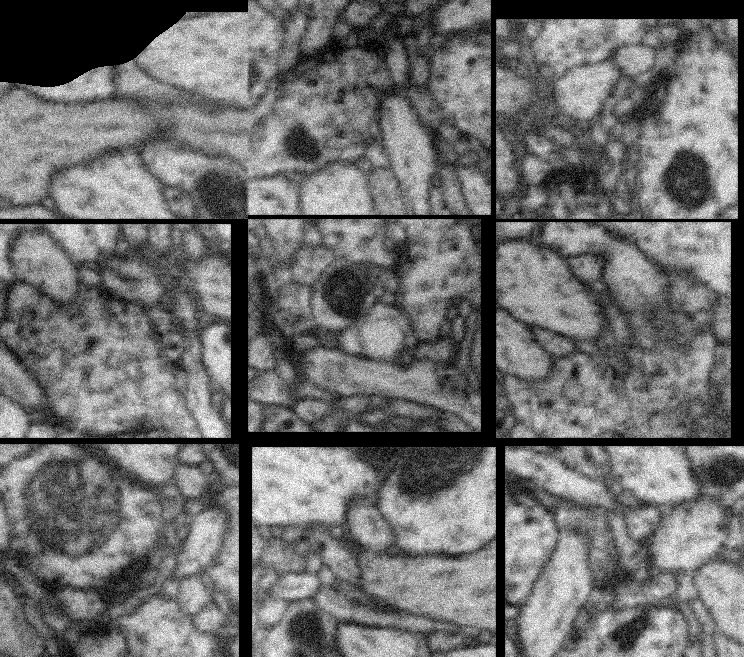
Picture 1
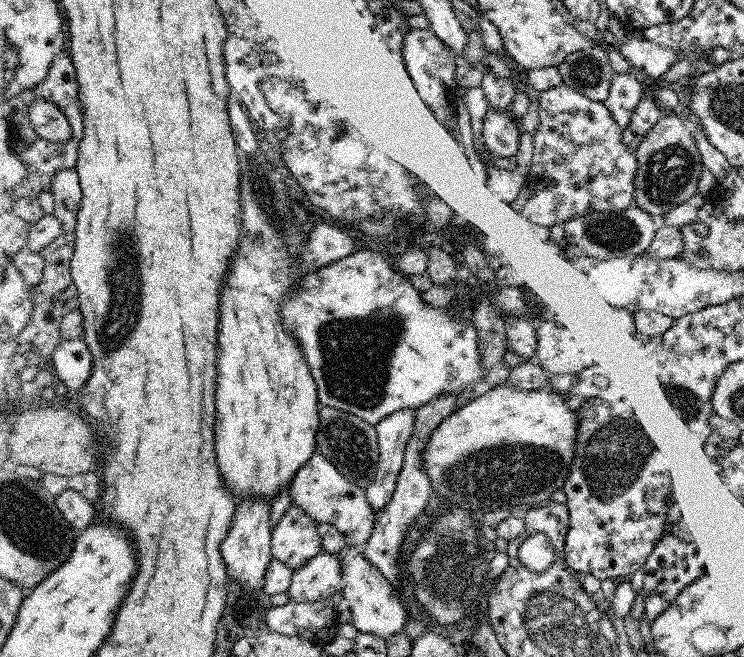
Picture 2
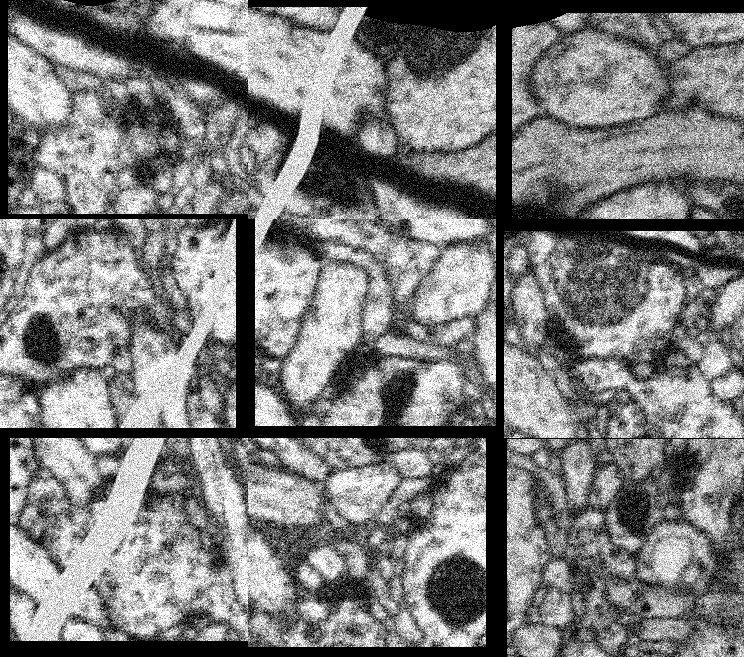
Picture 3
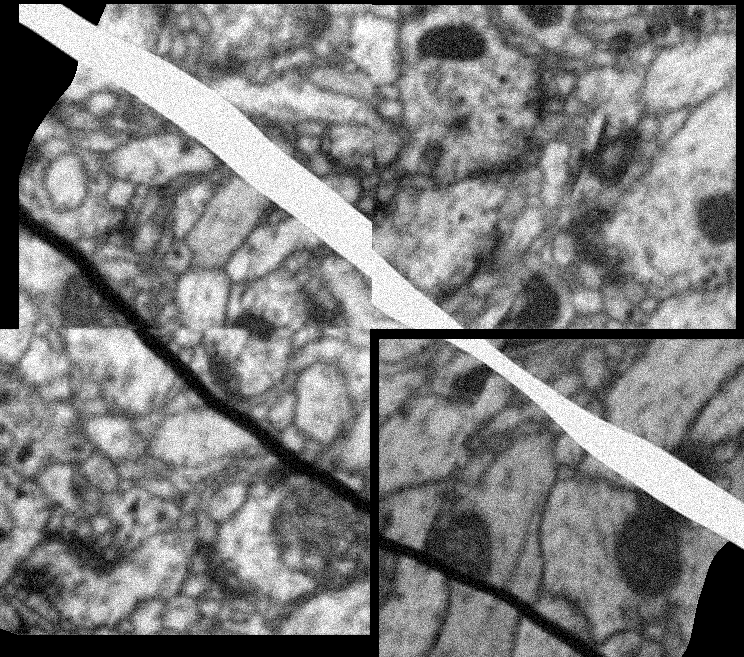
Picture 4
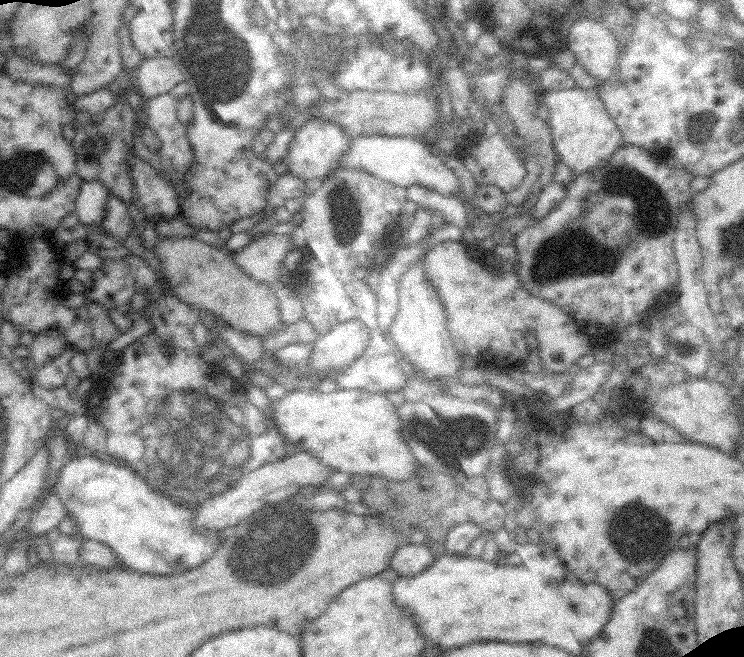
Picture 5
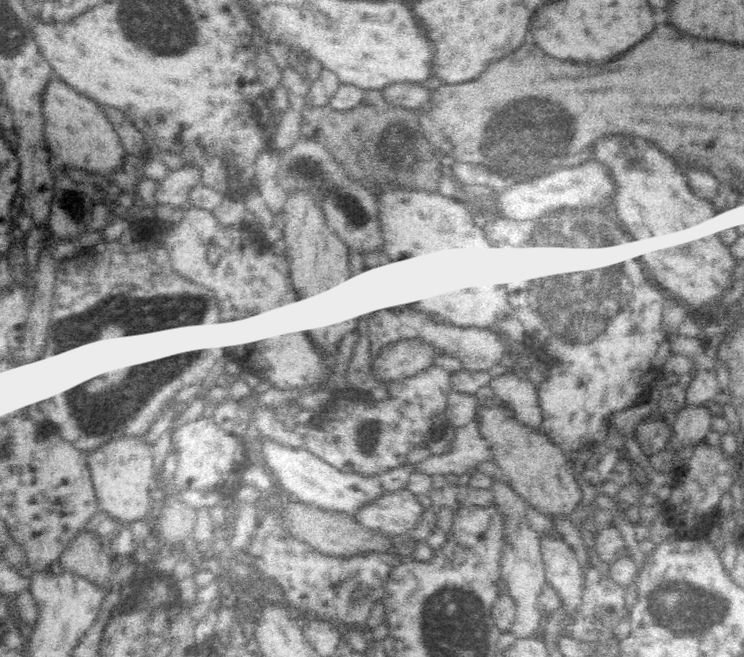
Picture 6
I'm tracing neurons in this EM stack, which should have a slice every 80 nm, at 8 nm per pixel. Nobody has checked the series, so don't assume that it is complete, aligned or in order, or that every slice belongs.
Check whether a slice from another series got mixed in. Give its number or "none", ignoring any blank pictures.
2

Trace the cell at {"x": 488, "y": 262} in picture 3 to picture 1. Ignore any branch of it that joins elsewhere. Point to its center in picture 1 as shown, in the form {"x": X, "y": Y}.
{"x": 691, "y": 535}

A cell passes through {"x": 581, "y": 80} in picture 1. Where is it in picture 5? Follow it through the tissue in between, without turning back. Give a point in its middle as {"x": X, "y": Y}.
{"x": 314, "y": 146}

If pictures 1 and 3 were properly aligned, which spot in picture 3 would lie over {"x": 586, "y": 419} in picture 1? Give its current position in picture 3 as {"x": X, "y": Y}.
{"x": 102, "y": 160}

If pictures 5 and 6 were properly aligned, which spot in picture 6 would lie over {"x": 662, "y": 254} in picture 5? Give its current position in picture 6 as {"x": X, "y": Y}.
{"x": 66, "y": 302}

